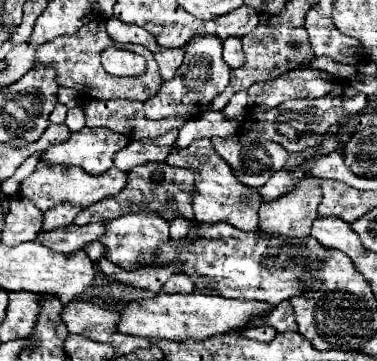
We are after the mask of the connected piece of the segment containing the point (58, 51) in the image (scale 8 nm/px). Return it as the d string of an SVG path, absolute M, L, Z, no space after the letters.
M101 19L101 21L94 23L87 23L75 35L63 35L63 37L51 39L49 43L43 43L41 47L37 47L35 67L53 67L55 79L61 87L71 87L79 95L89 97L89 99L123 97L123 99L135 99L135 101L149 101L153 95L157 95L157 91L161 89L161 83L163 83L163 79L159 75L159 67L157 67L151 51L141 45L131 45L131 51L135 51L147 59L147 71L143 75L139 75L139 77L113 77L113 75L109 75L101 65L101 51L105 47L113 47L115 43L107 35L105 21L105 19Z

